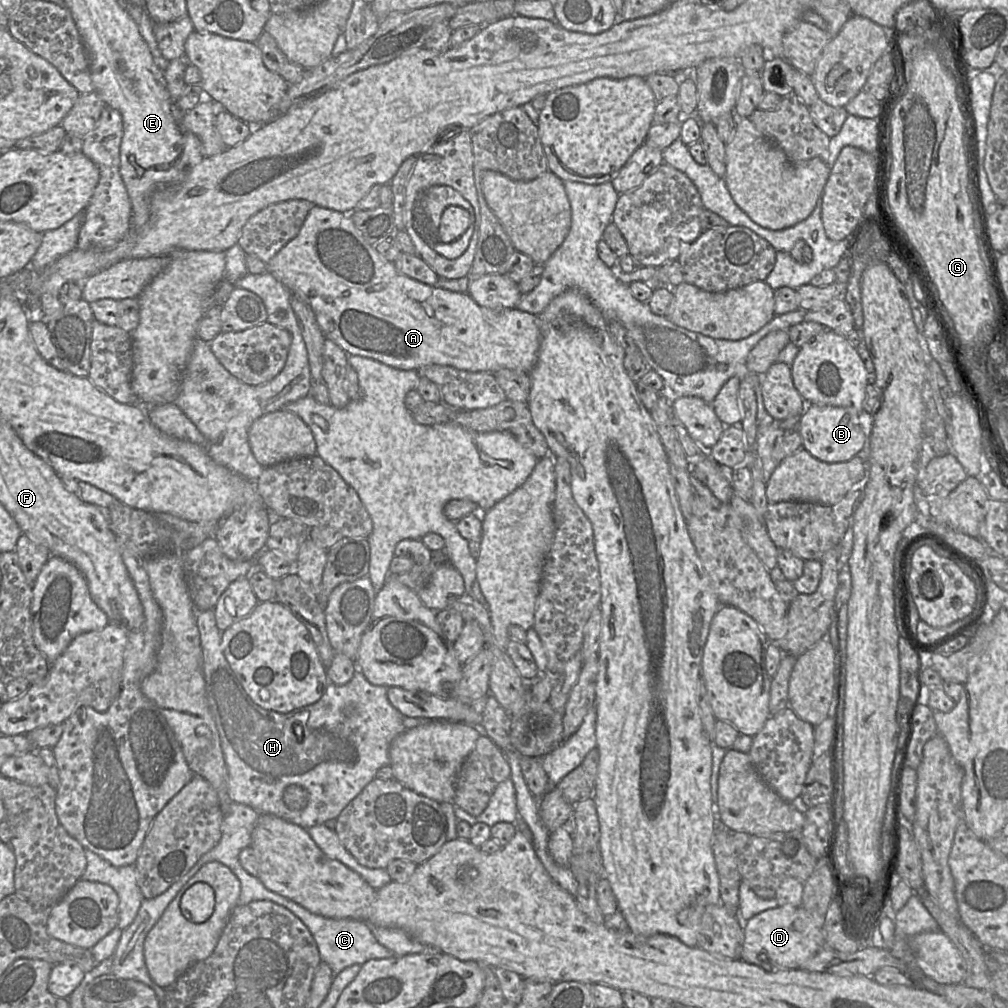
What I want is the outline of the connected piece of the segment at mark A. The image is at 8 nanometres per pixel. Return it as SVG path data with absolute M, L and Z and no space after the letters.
M313 206L309 211L298 235L283 246L278 253L267 263L267 272L272 274L294 296L310 306L314 312L316 322L326 338L336 343L347 355L358 355L374 359L378 362L400 370L420 370L429 365L451 366L458 370L469 372L496 373L500 369L511 369L529 373L536 365L541 345L542 331L540 317L516 308L493 310L477 304L467 293L457 293L437 286L421 283L401 274L393 262L387 261L368 243L356 229L351 217L320 206Z

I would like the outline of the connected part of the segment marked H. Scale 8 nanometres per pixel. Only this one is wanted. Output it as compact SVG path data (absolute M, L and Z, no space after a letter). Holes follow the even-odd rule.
M214 610L196 611L196 622L200 635L206 698L227 766L228 802L247 805L259 814L271 814L307 830L337 819L348 804L376 778L377 771L390 764L390 745L406 729L404 716L387 698L389 687L371 684L357 670L345 685L329 683L322 697L311 705L289 713L265 710L248 696L226 660L221 647L222 631L216 625ZM292 784L302 786L308 792L308 804L302 810L287 808L283 800L285 788Z

